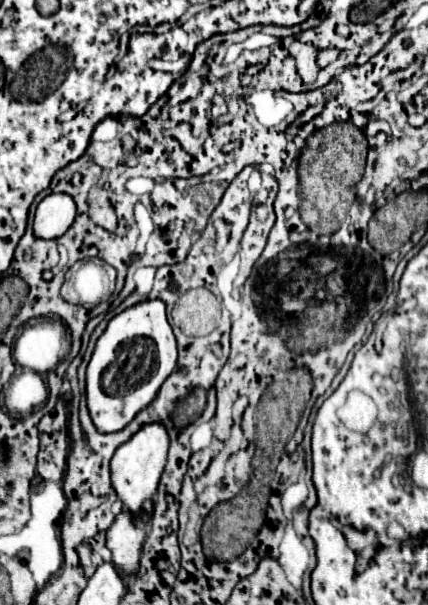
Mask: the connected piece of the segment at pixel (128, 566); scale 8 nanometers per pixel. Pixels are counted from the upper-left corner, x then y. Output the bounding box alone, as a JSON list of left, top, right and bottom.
[106,511,148,577]

